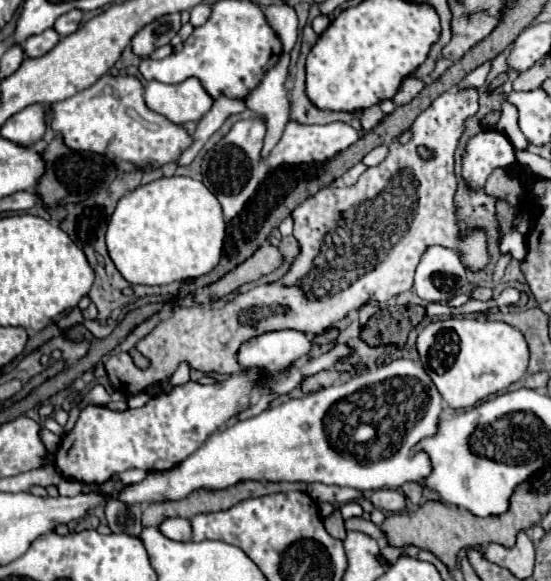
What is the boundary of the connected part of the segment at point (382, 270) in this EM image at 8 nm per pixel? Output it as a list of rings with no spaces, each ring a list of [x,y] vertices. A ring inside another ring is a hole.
[[[459,86],[443,92],[439,98],[431,102],[427,110],[423,110],[413,126],[409,128],[411,140],[407,144],[401,144],[399,138],[395,138],[389,144],[387,160],[379,166],[367,168],[357,184],[353,186],[337,188],[325,187],[315,196],[307,198],[299,208],[293,210],[295,218],[295,230],[293,236],[299,242],[299,254],[295,256],[291,270],[281,276],[277,282],[261,284],[245,294],[237,294],[231,302],[227,302],[223,308],[203,308],[203,306],[173,306],[171,318],[159,322],[145,338],[141,338],[135,348],[151,360],[151,366],[147,370],[139,370],[131,356],[127,352],[115,354],[105,362],[107,376],[117,392],[123,394],[137,394],[145,388],[149,388],[155,382],[161,382],[169,378],[177,366],[187,360],[191,368],[201,372],[217,372],[217,374],[233,374],[239,370],[237,366],[237,350],[243,342],[265,334],[267,330],[285,330],[293,328],[299,332],[305,332],[309,336],[317,336],[323,330],[331,328],[337,320],[345,318],[351,310],[361,308],[369,300],[389,300],[413,286],[413,272],[419,264],[419,258],[423,250],[431,244],[453,248],[455,252],[463,254],[465,266],[471,266],[473,270],[481,270],[489,264],[489,252],[485,242],[485,232],[473,230],[473,234],[465,236],[465,240],[459,238],[459,226],[457,216],[453,208],[453,192],[455,192],[455,174],[453,174],[453,154],[457,140],[463,134],[463,122],[465,118],[473,116],[479,110],[477,104],[477,90],[467,88],[461,90]],[[427,144],[427,148],[433,150],[433,160],[423,160],[417,154],[417,146]],[[303,288],[319,288],[319,300],[313,300],[303,292]]]

